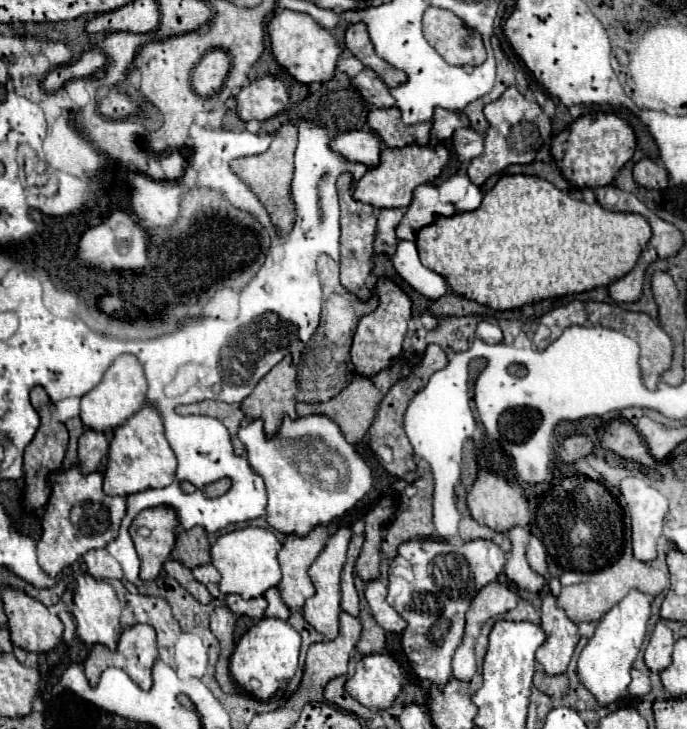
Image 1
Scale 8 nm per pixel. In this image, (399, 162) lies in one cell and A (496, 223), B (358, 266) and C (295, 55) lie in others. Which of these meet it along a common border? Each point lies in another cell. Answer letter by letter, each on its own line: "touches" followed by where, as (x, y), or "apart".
A: apart
B: touches (358, 200)
C: apart

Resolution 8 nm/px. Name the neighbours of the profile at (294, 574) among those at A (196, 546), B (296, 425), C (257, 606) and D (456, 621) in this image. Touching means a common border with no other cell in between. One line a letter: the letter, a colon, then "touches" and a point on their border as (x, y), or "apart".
A: apart
B: touches (306, 534)
C: apart
D: apart

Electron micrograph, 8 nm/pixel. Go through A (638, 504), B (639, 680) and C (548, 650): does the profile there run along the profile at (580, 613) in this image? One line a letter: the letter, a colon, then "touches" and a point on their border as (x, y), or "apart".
A: touches (640, 560)
B: apart
C: touches (565, 612)

